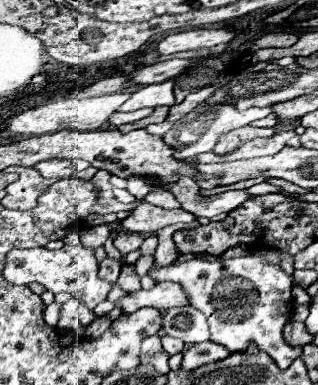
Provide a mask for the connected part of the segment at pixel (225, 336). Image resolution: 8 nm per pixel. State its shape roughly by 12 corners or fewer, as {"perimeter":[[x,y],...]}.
{"perimeter":[[264,251],[154,263],[206,315],[214,343],[286,369],[292,277]]}

